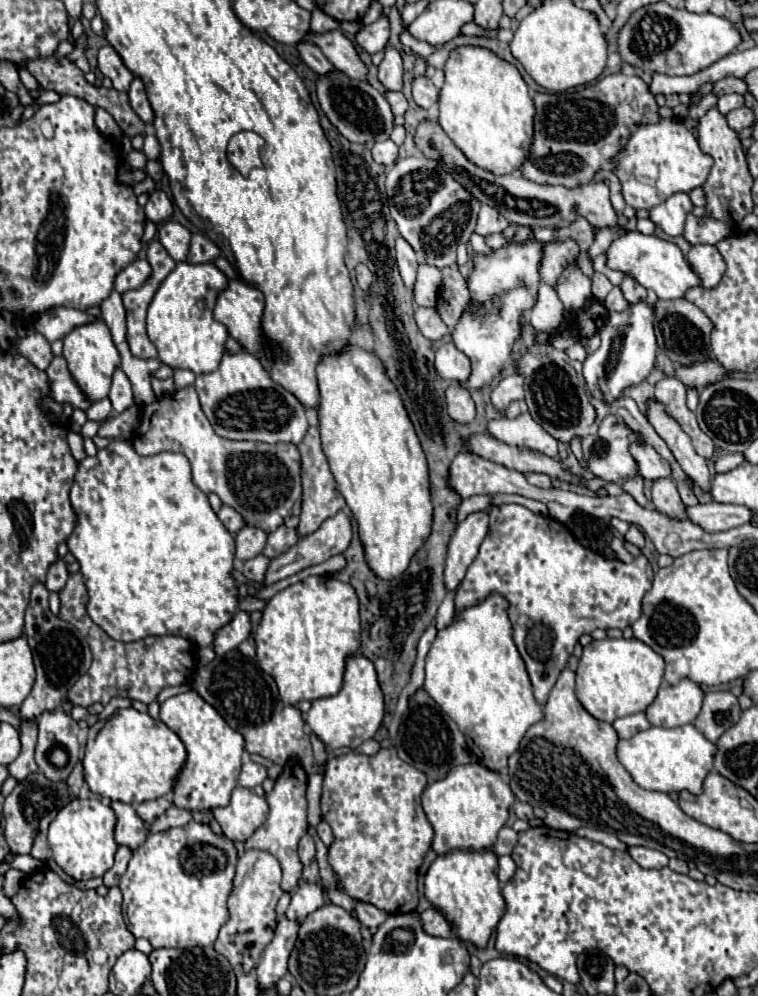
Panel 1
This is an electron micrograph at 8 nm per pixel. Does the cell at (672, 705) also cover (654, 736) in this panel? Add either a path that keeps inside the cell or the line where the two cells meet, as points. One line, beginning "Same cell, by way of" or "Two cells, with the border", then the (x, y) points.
Two cells, with the border (652, 726), (675, 728), (682, 727), (683, 725), (694, 724)

